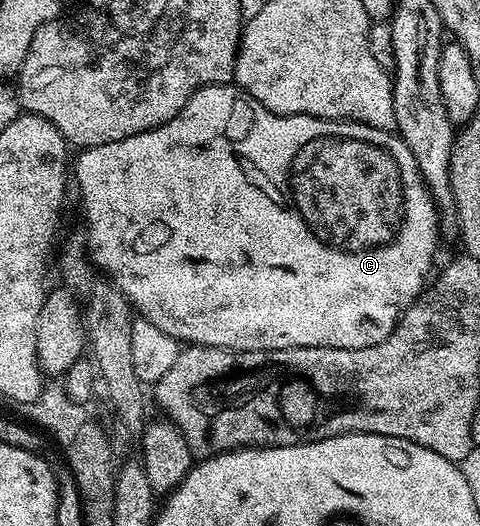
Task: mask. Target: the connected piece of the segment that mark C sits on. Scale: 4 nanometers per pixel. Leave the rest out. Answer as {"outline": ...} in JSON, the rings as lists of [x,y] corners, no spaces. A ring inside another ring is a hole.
{"outline":[[[232,83],[208,84],[206,88],[201,88],[190,98],[187,106],[183,106],[183,110],[179,110],[179,114],[175,114],[175,118],[171,118],[165,124],[135,134],[131,138],[123,138],[119,142],[107,142],[103,146],[87,148],[76,153],[78,155],[77,188],[81,192],[85,192],[81,196],[81,208],[85,211],[83,224],[88,229],[88,257],[100,271],[102,268],[106,272],[102,273],[110,281],[115,282],[116,288],[126,297],[140,319],[159,326],[159,330],[163,330],[163,334],[171,334],[171,338],[175,338],[189,346],[202,344],[212,348],[231,348],[235,352],[266,352],[267,350],[279,350],[280,348],[366,348],[383,342],[393,333],[398,320],[401,319],[403,302],[413,300],[410,298],[409,292],[414,292],[416,296],[420,297],[427,287],[426,281],[430,279],[428,268],[432,266],[432,258],[435,255],[434,249],[427,247],[429,228],[417,228],[417,236],[401,236],[403,228],[381,228],[379,224],[405,224],[405,222],[377,222],[377,218],[373,218],[373,200],[389,200],[387,198],[387,180],[391,180],[391,176],[401,176],[401,174],[391,174],[391,164],[395,164],[397,160],[391,154],[389,146],[385,148],[379,142],[361,140],[361,138],[345,138],[345,136],[337,138],[337,136],[333,136],[333,154],[329,154],[329,152],[331,150],[327,150],[327,154],[325,154],[325,138],[323,138],[323,160],[307,158],[307,116],[280,116],[275,114],[263,107],[258,100],[251,99]]]}

